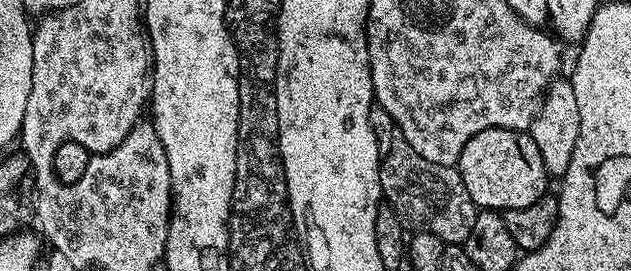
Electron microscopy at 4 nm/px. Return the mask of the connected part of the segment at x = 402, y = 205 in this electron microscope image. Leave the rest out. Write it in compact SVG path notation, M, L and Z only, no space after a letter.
M398 128L392 131L392 151L381 154L380 187L385 204L392 206L398 216L410 221L423 233L436 235L446 245L461 246L472 232L472 223L480 211L474 204L464 179L453 165L441 165L424 159L402 137Z

